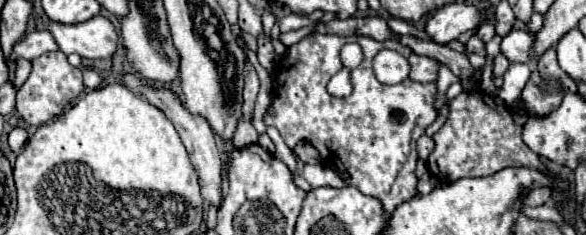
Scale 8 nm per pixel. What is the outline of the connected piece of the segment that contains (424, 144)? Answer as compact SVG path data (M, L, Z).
M422 135L422 137L418 139L418 143L416 143L416 149L418 149L420 159L428 159L428 155L430 155L430 153L432 153L432 149L434 149L434 141L432 141L430 137Z

